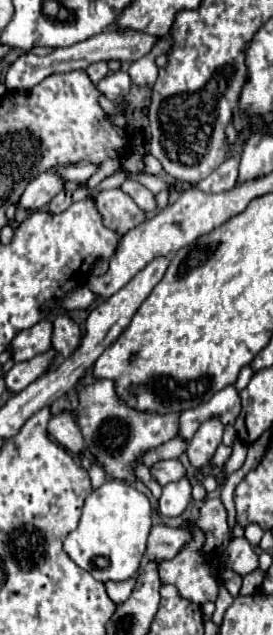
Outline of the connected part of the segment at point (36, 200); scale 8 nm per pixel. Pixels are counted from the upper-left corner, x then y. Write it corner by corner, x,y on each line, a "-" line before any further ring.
47,171
47,173
37,175
23,191
23,195
19,199
19,209
25,209
25,211
43,209
61,191
61,187
63,187
63,183
55,173

